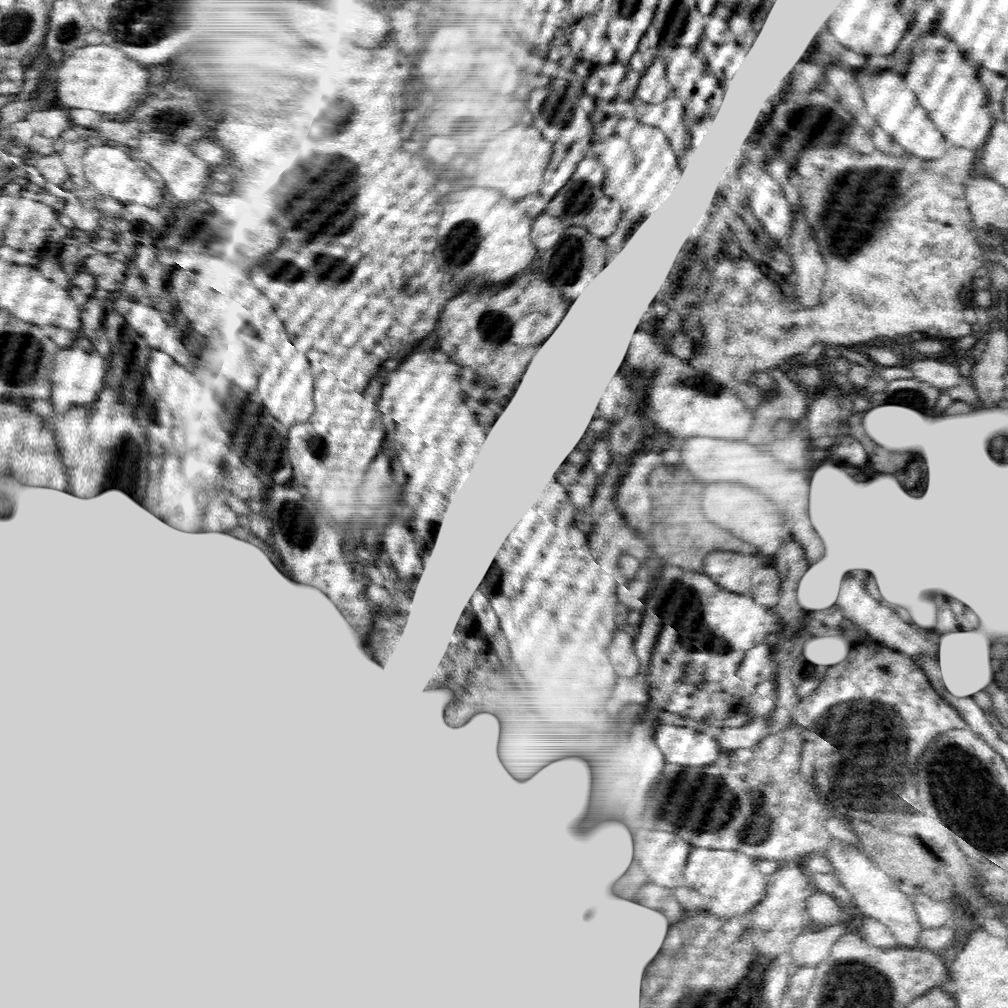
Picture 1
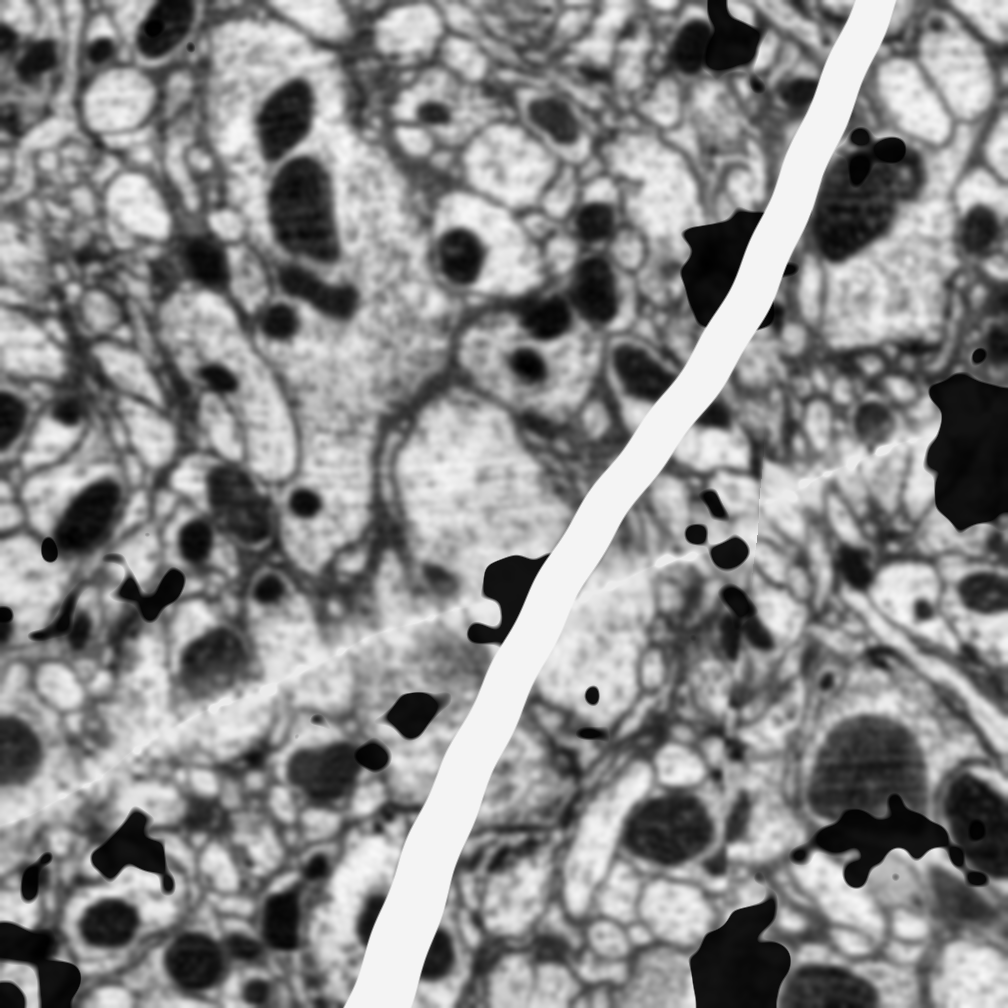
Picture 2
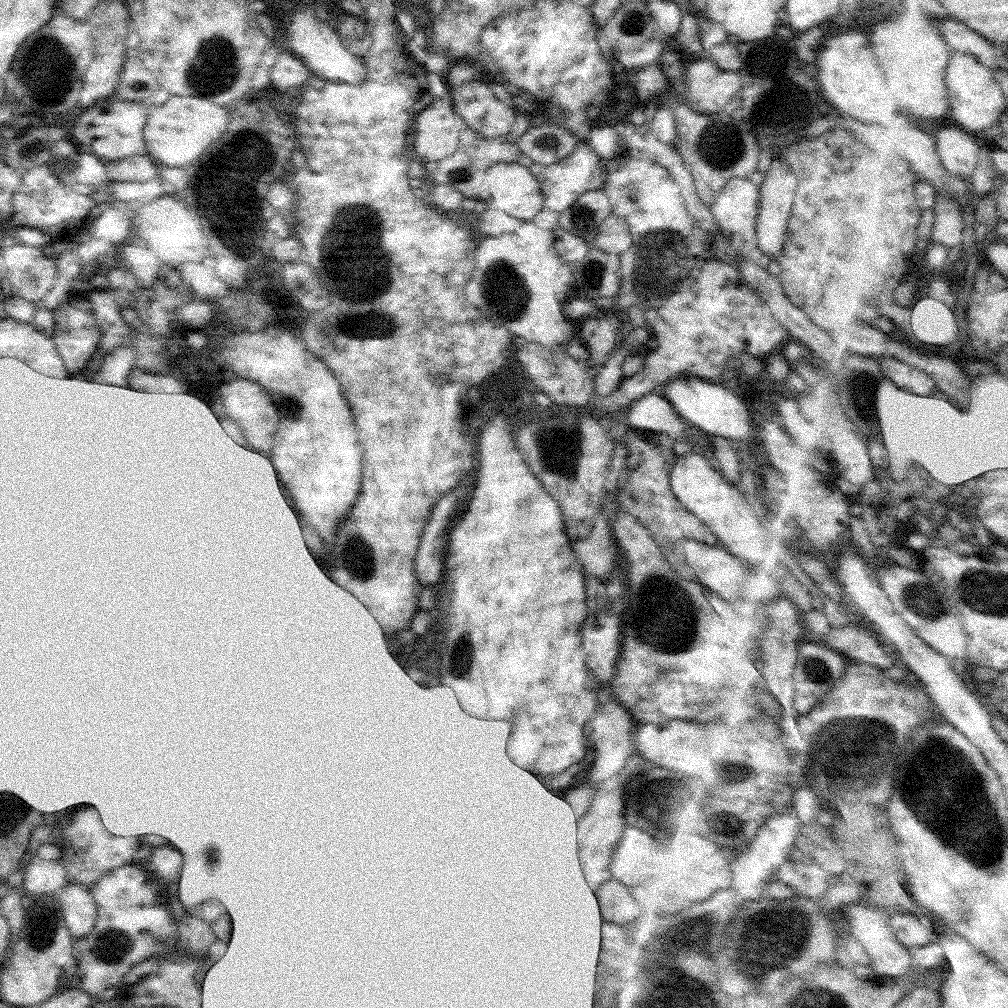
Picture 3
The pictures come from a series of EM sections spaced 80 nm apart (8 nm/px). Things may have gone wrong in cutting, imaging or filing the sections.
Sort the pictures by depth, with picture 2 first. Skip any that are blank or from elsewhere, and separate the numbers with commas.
2, 1, 3

